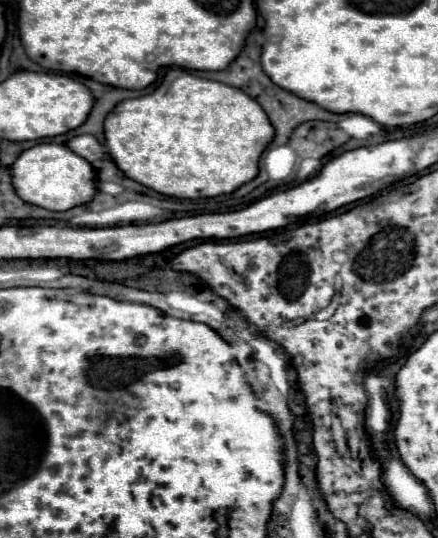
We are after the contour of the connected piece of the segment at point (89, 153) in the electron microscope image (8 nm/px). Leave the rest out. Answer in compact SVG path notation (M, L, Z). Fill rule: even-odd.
M77 135L73 137L67 147L71 151L75 151L77 155L81 155L83 159L87 159L89 163L95 163L95 161L101 161L105 157L105 149L103 145L93 137L93 135Z

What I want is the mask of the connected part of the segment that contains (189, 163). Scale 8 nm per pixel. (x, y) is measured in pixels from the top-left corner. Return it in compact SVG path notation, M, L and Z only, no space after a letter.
M169 68L163 83L149 95L121 101L105 121L109 155L117 167L137 183L177 199L229 195L259 173L259 157L275 137L263 107L241 89L223 85L181 68Z

